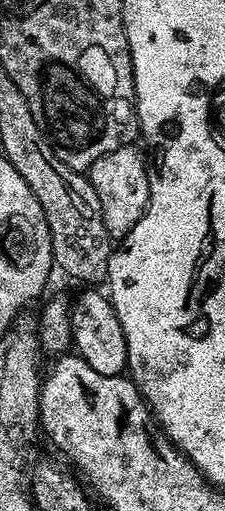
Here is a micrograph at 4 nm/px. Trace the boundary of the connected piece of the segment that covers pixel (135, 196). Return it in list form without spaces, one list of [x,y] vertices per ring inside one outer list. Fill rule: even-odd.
[[[129,145],[114,149],[114,153],[106,153],[106,157],[98,157],[86,174],[94,193],[98,193],[98,201],[102,205],[102,221],[108,230],[108,238],[113,241],[123,240],[125,235],[138,225],[143,217],[144,210],[148,208],[150,198],[150,166],[139,151],[139,146]]]

